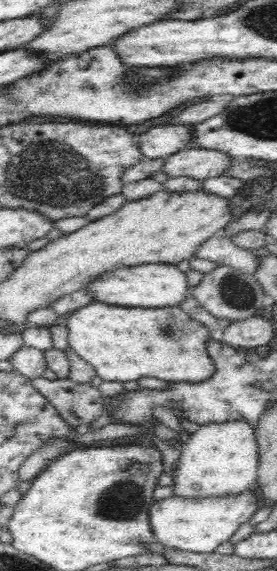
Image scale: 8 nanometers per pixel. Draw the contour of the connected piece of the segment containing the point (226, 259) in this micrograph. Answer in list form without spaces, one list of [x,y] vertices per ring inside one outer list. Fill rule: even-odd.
[[[216,234],[207,238],[200,248],[195,248],[193,256],[231,266],[249,275],[253,275],[259,266],[258,256],[253,255],[250,249],[237,247],[229,237],[221,238]]]

